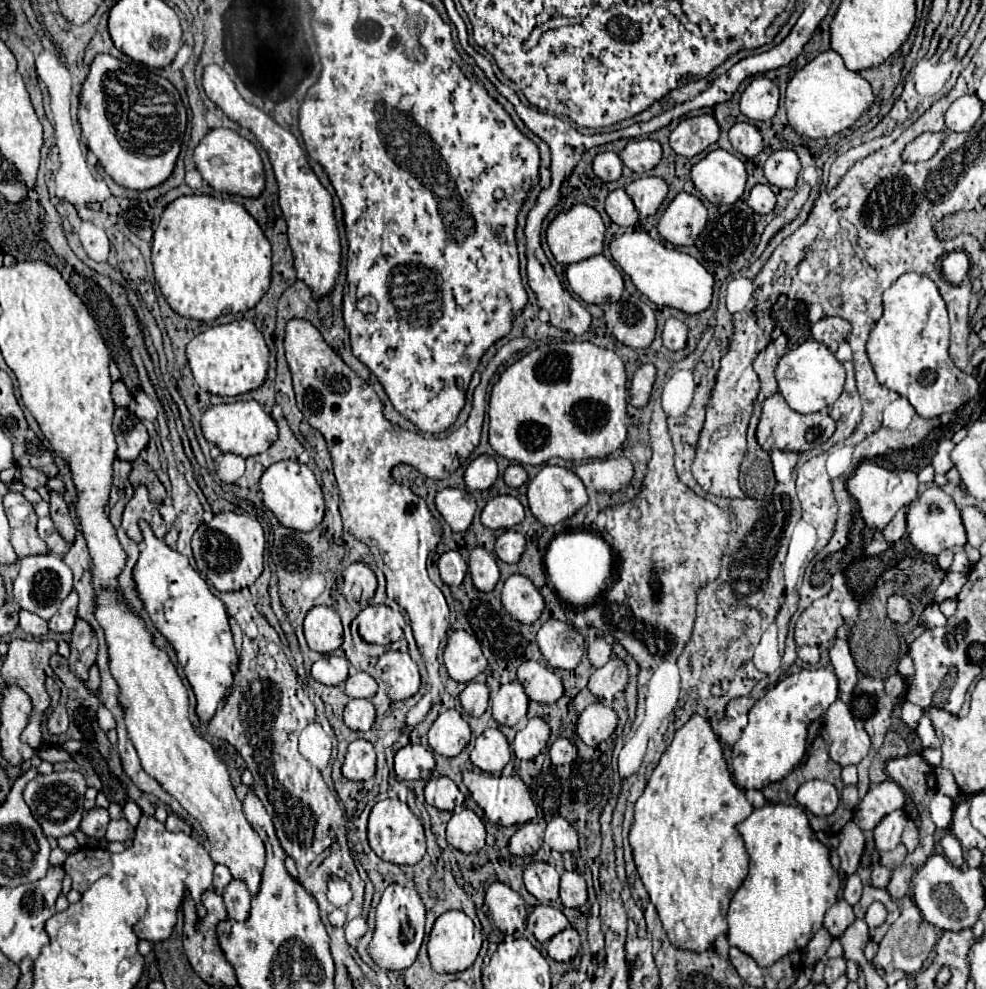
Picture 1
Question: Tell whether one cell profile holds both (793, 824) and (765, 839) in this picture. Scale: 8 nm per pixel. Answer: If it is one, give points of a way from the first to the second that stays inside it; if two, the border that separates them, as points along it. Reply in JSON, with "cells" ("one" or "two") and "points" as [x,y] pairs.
{"cells":"one","points":[[777,832]]}

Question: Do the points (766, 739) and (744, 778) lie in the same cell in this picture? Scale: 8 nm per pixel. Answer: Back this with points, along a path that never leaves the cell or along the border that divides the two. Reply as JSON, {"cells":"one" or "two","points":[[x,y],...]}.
{"cells":"one","points":[[753,758]]}

